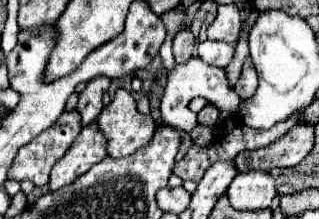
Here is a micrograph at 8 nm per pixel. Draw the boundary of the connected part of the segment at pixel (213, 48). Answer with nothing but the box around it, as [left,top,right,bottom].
[199,40,233,68]

